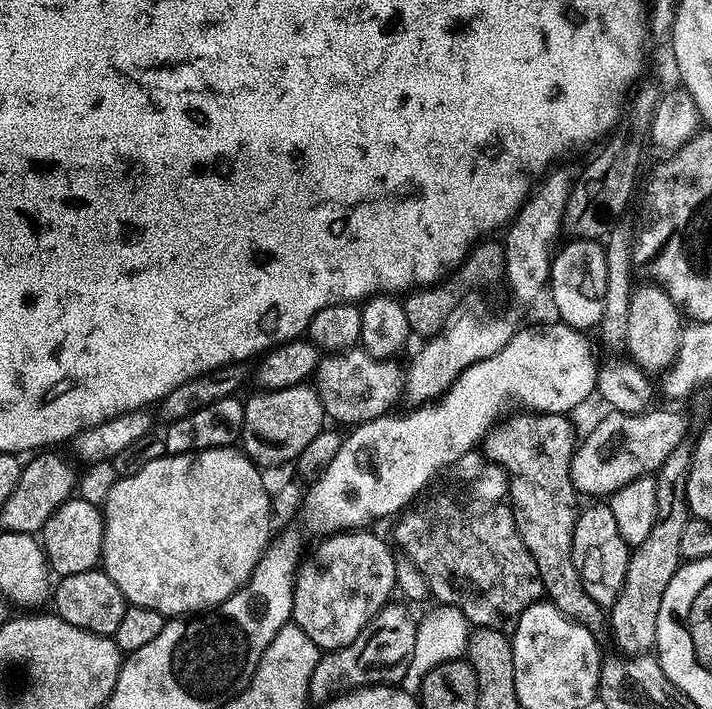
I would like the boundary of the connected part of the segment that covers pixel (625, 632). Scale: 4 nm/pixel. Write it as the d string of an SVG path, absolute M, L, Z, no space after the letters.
M691 443L679 444L670 454L670 458L666 458L666 462L660 467L660 471L655 473L656 507L658 509L656 524L650 530L646 542L635 545L631 549L628 569L626 570L626 582L622 586L618 599L610 605L612 634L616 638L617 646L624 652L644 652L647 648L649 651L655 645L656 631L658 630L658 606L662 606L662 594L666 590L666 586L670 586L670 578L674 578L674 574L680 569L682 563L680 554L682 526L686 526L686 522L690 518L688 501L684 499L684 495L686 494L688 471L692 465L692 449Z

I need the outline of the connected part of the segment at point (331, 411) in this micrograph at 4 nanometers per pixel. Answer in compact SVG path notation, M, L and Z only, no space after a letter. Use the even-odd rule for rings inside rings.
M349 350L335 354L321 355L314 387L324 407L324 415L329 421L355 426L365 424L379 416L387 416L405 395L403 367L396 365L395 359L375 360L369 352Z

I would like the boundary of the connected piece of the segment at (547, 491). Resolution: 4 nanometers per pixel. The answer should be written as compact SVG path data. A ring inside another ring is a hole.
M520 410L517 416L512 416L509 420L501 419L488 433L486 444L489 444L489 448L486 456L491 463L503 468L510 477L510 507L516 529L526 550L530 550L530 558L534 558L534 566L538 566L547 603L555 606L577 624L596 630L599 629L601 605L596 604L590 594L586 594L586 586L582 586L582 578L578 578L578 570L572 561L574 526L578 515L578 493L572 484L572 454L578 447L578 435L576 436L568 419L567 415L558 412Z

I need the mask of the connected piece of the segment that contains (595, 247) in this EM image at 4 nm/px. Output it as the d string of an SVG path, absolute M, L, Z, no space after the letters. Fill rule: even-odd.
M569 239L564 249L552 257L550 293L552 304L561 321L571 328L581 330L595 329L604 316L606 298L606 254L600 240Z

